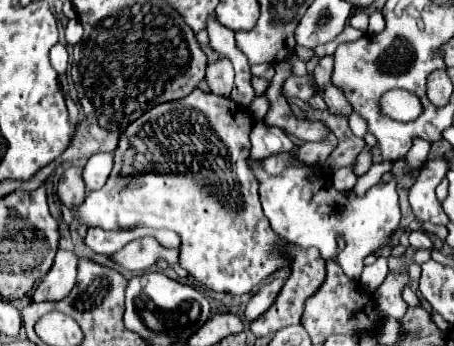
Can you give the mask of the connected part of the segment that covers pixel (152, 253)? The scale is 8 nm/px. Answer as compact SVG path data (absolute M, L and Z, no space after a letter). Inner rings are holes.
M137 238L131 240L129 244L125 244L125 248L107 254L107 258L115 264L119 264L121 268L129 270L129 272L141 272L151 268L159 258L167 260L171 266L177 264L177 256L179 250L177 248L163 248L157 244L155 238Z

